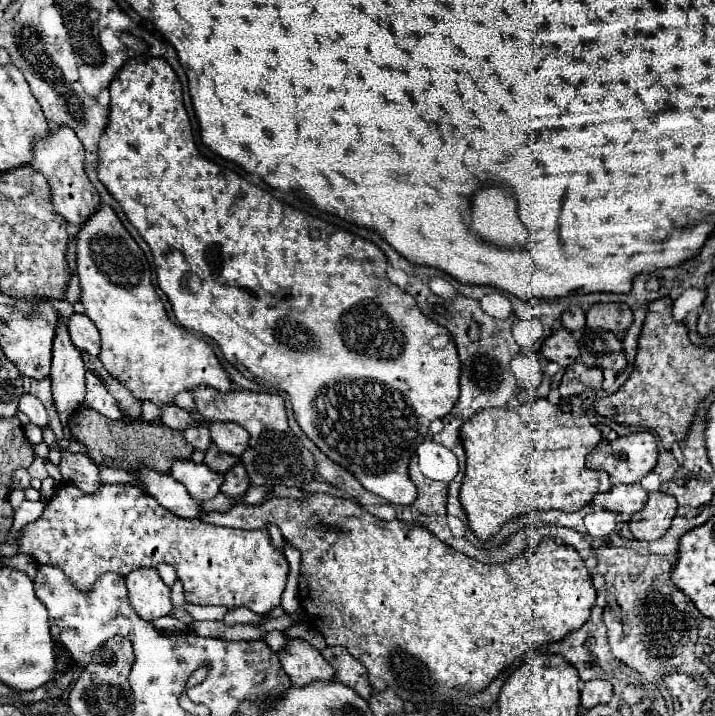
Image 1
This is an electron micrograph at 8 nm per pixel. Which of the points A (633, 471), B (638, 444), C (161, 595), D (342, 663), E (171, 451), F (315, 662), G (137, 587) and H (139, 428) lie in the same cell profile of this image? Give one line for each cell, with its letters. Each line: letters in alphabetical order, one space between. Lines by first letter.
A B
C G
D
E H
F

